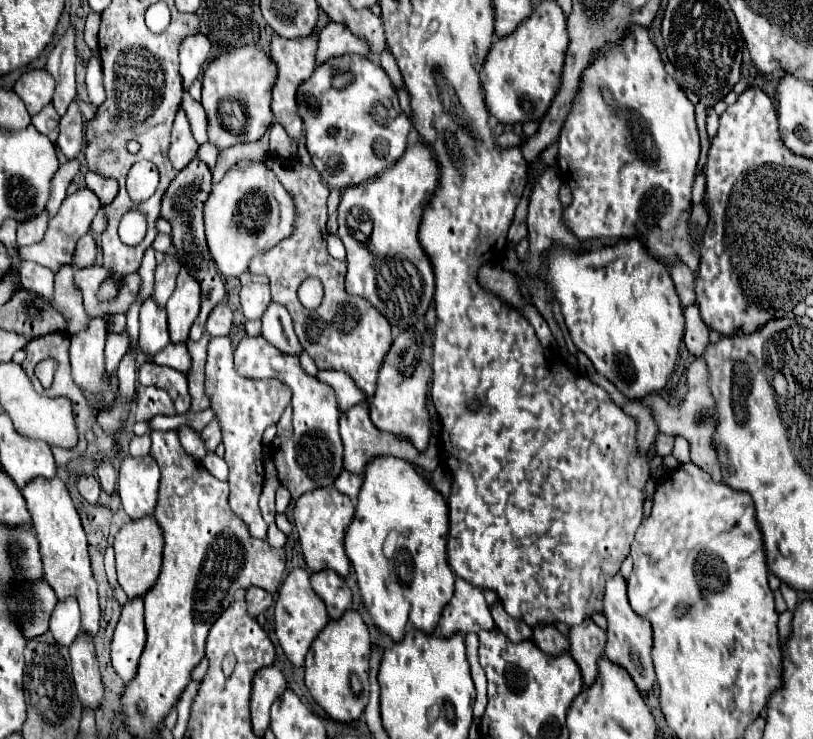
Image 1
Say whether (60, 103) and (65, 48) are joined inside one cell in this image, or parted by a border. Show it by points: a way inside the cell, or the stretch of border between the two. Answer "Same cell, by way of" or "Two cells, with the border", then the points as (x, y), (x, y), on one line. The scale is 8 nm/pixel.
Same cell, by way of (59, 102), (59, 93)

